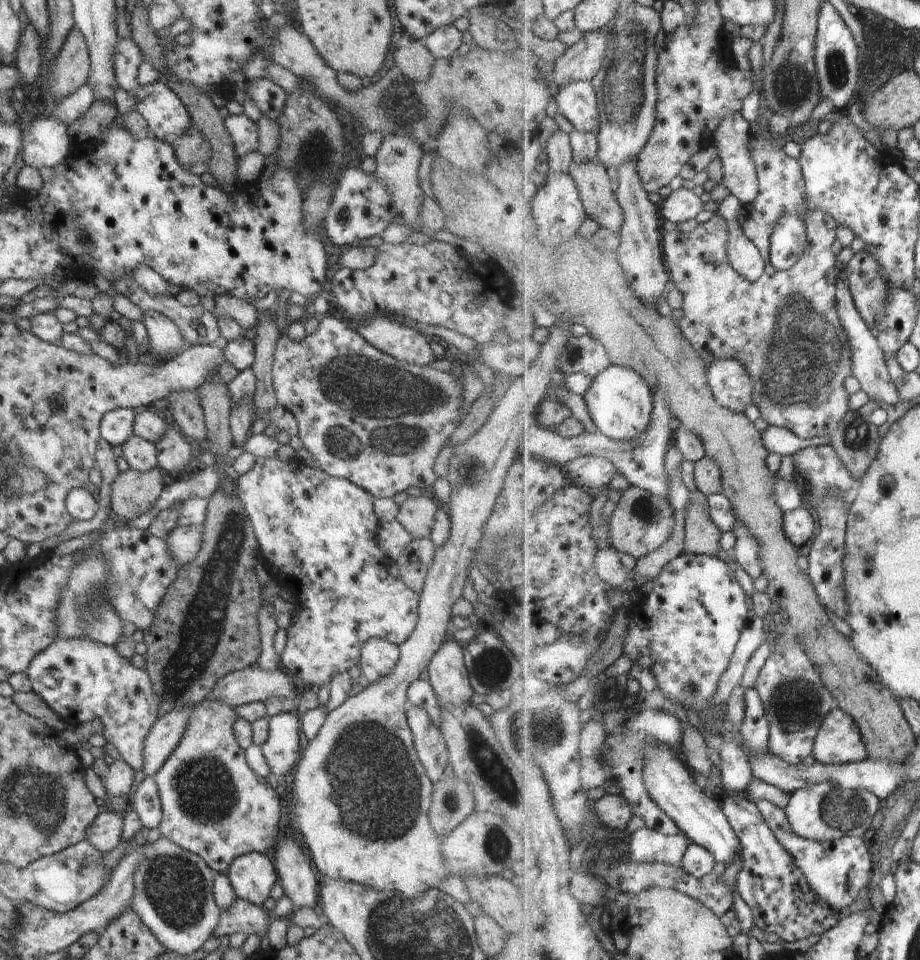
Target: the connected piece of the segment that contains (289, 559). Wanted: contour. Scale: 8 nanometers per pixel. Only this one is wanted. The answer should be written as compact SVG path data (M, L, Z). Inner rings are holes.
M277 457L270 459L258 458L256 463L252 466L252 470L246 472L243 476L235 482L235 494L237 498L242 502L244 511L247 515L247 520L250 520L250 525L259 545L259 556L262 562L267 565L267 572L276 583L291 591L294 595L293 604L296 606L294 615L296 615L296 622L292 622L286 634L286 648L284 652L279 656L280 669L290 674L289 678L297 689L301 688L311 689L317 692L317 690L327 687L331 682L331 679L337 673L344 673L349 671L354 666L359 667L361 662L361 649L368 643L368 640L374 638L384 638L391 644L400 647L408 638L412 635L414 628L417 624L419 614L419 594L413 592L406 584L403 584L399 578L394 578L388 574L390 562L386 557L386 554L377 546L377 531L379 519L375 516L373 510L374 496L365 492L362 488L355 486L353 483L340 479L339 477L332 477L321 469L315 469L309 467L304 462L299 460L293 461L280 461Z

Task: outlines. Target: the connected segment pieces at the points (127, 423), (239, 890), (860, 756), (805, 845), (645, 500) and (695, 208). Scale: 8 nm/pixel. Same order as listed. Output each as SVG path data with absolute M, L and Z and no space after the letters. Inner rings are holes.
M132 409L109 411L99 423L99 436L112 447L125 444L133 435L135 415Z
M258 852L235 859L226 874L238 899L263 906L277 883L272 860Z
M839 706L826 718L813 755L826 765L858 763L870 758L858 722Z
M769 799L760 800L757 804L779 842L796 858L798 866L810 882L811 891L819 897L820 903L830 907L841 917L846 916L850 906L862 896L862 890L868 890L872 882L875 856L864 838L848 836L826 843L810 841L793 832L786 809Z
M632 486L623 492L617 509L610 519L610 542L620 553L629 554L637 560L644 558L656 552L672 536L676 526L675 513L672 504L664 501L658 494Z
M682 187L672 192L664 202L660 204L663 218L674 223L686 222L698 218L702 212L706 211L706 202L691 189Z

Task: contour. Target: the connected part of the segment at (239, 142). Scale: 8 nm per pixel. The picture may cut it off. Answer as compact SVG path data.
M240 114L228 116L224 125L238 158L249 152L257 151L259 132L256 123L252 123L244 114Z

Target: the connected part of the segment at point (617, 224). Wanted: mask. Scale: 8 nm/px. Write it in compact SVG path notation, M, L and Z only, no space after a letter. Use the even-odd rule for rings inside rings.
M575 162L570 171L588 215L600 227L621 233L625 226L625 213L614 194L614 184L606 166L600 162Z

